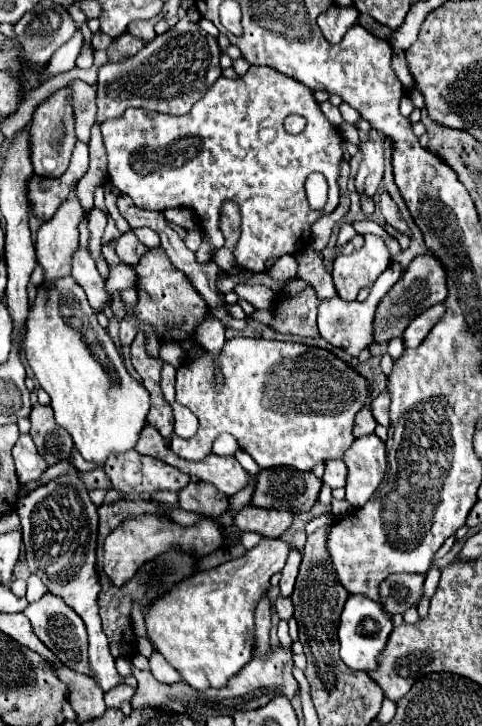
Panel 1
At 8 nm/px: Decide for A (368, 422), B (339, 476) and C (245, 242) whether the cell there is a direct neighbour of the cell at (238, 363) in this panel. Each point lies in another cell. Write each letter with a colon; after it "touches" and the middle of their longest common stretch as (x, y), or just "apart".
A: touches (354, 418)
B: touches (332, 459)
C: apart

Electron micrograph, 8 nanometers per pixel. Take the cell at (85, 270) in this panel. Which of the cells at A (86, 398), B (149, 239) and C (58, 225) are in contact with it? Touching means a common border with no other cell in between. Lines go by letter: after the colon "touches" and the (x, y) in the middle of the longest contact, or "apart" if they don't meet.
A: touches (85, 293)
B: apart
C: touches (70, 260)

